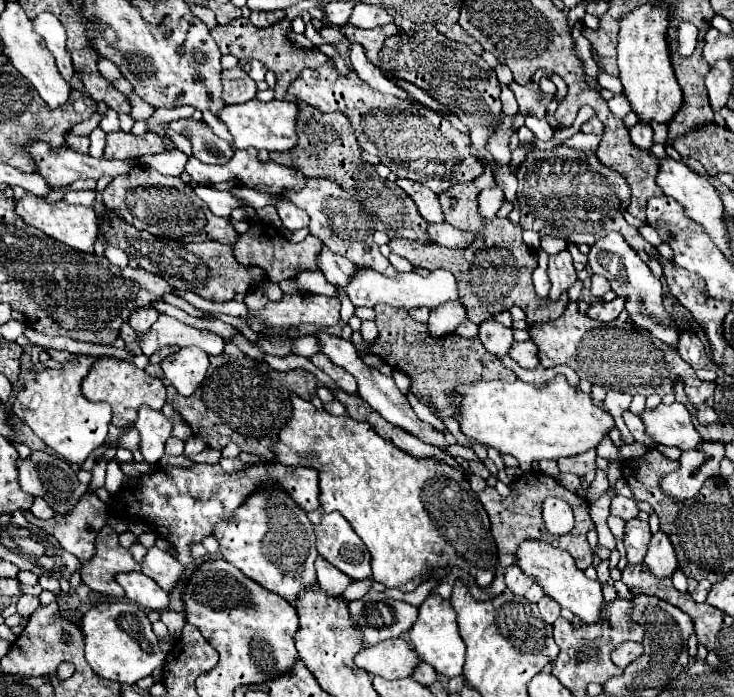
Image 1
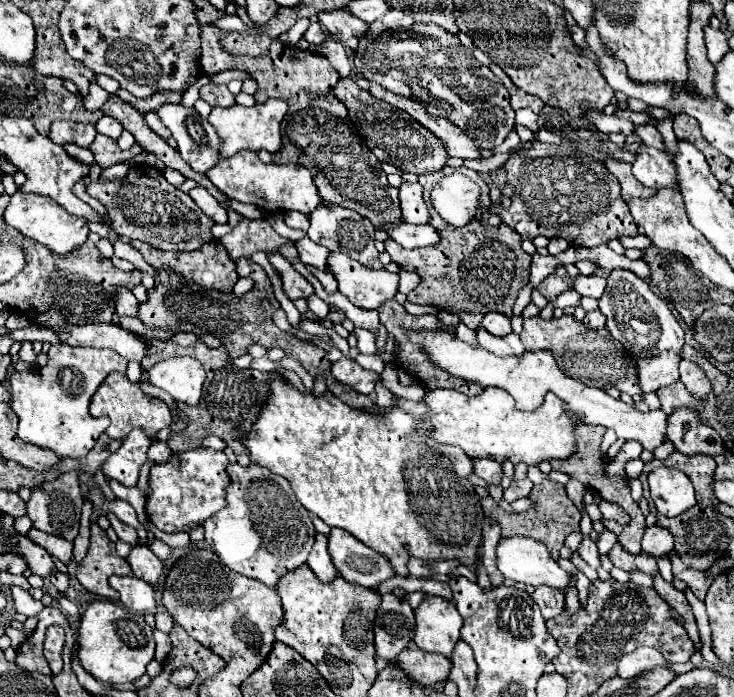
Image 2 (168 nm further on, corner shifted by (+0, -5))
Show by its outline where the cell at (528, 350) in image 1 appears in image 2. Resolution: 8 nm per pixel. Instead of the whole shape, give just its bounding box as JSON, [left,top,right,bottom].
[475,328,525,356]

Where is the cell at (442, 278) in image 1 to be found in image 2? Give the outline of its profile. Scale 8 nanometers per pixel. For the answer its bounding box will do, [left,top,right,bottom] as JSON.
[327,252,397,310]

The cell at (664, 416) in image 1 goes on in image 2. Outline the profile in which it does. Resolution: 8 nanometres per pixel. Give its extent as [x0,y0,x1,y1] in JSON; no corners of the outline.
[405,330,667,450]

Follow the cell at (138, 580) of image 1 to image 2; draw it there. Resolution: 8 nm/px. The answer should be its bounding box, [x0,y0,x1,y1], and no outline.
[109,576,155,612]

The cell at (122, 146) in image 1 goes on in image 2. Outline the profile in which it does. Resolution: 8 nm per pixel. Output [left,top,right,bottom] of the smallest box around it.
[89,134,143,168]

